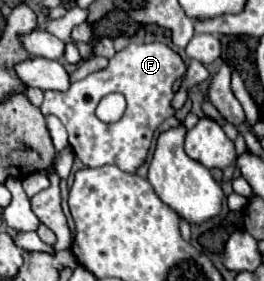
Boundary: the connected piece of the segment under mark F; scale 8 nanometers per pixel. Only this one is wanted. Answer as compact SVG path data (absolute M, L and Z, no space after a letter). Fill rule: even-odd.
M130 41L126 49L118 51L110 59L110 65L106 69L72 83L66 93L44 91L42 113L44 115L52 113L64 123L68 131L68 143L72 145L76 157L86 167L116 165L126 173L136 173L138 167L146 161L154 131L164 119L176 113L176 109L172 107L174 99L172 85L176 79L184 77L184 73L186 73L184 59L170 47L162 43ZM108 93L122 93L128 101L124 117L112 125L102 123L94 113L100 99L106 97Z

